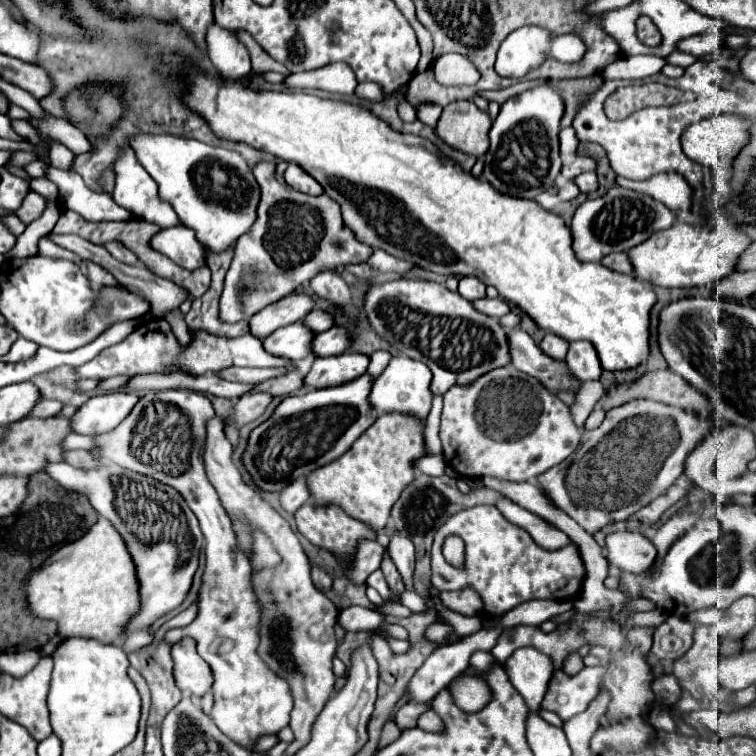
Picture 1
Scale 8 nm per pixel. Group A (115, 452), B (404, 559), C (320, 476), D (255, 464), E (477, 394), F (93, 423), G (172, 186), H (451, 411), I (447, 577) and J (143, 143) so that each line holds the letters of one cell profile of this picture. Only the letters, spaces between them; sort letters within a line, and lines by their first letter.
A
B
C
D
E H
F
G J
I

